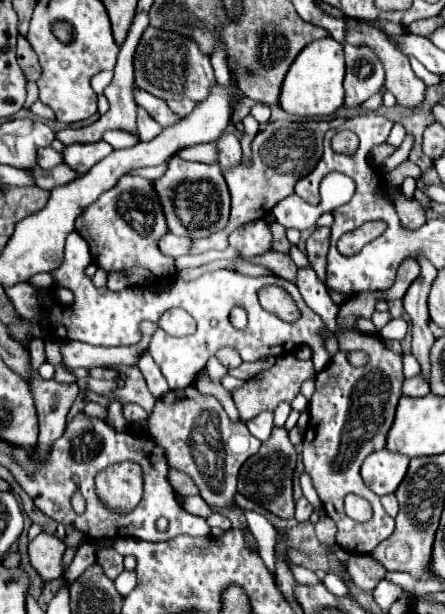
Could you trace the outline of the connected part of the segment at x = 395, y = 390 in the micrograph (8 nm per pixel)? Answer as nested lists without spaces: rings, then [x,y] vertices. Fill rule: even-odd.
[[[312,267],[298,271],[296,287],[306,301],[306,305],[322,317],[326,329],[338,339],[338,353],[332,355],[330,365],[316,375],[316,391],[310,399],[310,421],[304,433],[304,451],[302,461],[304,469],[312,479],[312,485],[322,501],[322,507],[328,517],[332,517],[338,525],[338,545],[350,553],[372,553],[384,539],[388,539],[394,531],[394,519],[380,505],[380,497],[372,493],[362,477],[360,465],[372,453],[386,447],[386,435],[392,427],[398,399],[402,397],[402,357],[394,351],[386,349],[378,335],[366,335],[358,329],[346,329],[338,325],[338,305],[330,301],[328,291],[318,281]],[[350,351],[364,351],[370,355],[370,363],[366,367],[352,367],[346,359]],[[346,493],[358,493],[370,499],[372,503],[372,519],[370,521],[354,521],[344,513],[342,497]]]

